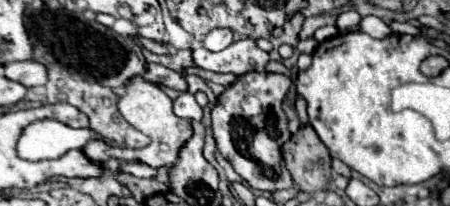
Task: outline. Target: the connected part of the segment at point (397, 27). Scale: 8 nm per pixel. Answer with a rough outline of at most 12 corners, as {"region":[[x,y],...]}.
{"region":[[393,22],[394,34],[424,35],[425,28],[410,23]]}

